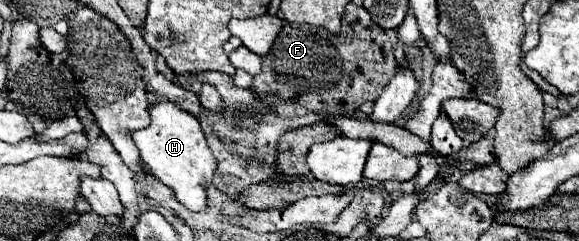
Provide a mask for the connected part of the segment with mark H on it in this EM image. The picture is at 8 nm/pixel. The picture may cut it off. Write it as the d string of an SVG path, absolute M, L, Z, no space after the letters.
M163 101L149 105L151 123L145 129L131 131L131 139L139 149L141 161L151 175L169 185L177 199L191 211L203 211L207 199L207 185L217 171L217 159L207 147L207 139L201 131L195 115L179 109L175 103Z

